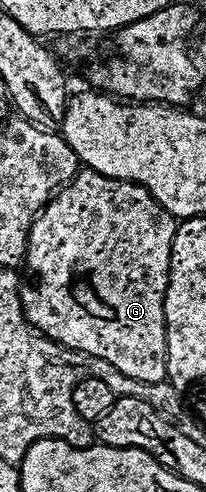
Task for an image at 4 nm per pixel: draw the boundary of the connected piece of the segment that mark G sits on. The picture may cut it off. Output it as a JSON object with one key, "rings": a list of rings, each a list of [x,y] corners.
{"rings":[[[81,170],[64,186],[57,189],[52,200],[37,214],[32,226],[29,227],[29,242],[25,245],[25,281],[19,284],[21,311],[26,320],[42,337],[50,336],[77,352],[86,352],[94,356],[95,361],[110,364],[116,371],[127,378],[138,380],[143,384],[159,384],[166,379],[165,375],[165,291],[169,277],[169,259],[171,258],[171,242],[175,231],[174,217],[163,212],[157,200],[146,188],[133,184],[130,180],[113,180],[109,176],[101,176],[98,172]]]}

